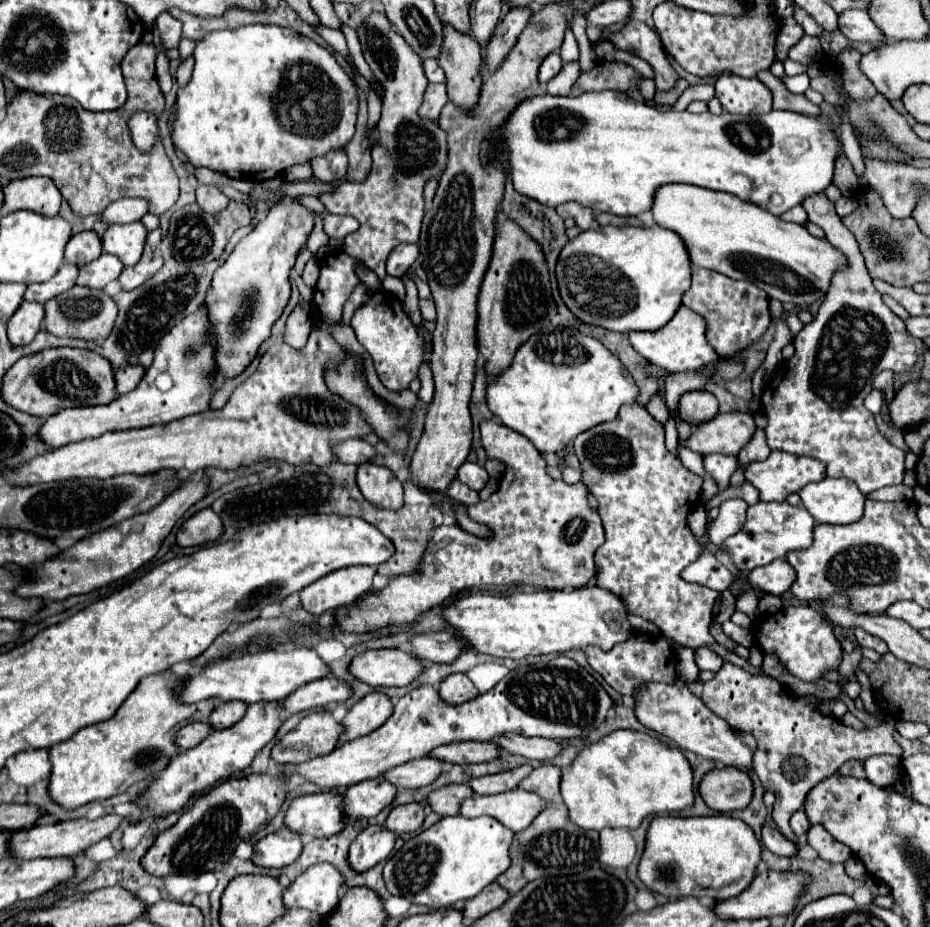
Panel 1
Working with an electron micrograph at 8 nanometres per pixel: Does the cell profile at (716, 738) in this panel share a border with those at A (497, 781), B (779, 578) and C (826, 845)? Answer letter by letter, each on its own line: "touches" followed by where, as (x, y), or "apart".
A: apart
B: apart
C: apart

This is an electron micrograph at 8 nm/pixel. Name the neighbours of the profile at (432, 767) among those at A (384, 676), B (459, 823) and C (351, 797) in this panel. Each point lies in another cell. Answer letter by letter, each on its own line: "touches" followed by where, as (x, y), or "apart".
A: apart
B: apart
C: touches (389, 782)

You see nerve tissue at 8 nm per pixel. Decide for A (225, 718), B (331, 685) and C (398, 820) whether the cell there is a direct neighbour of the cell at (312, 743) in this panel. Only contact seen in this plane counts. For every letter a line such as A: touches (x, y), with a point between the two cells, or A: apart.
A: apart
B: touches (318, 709)
C: apart

